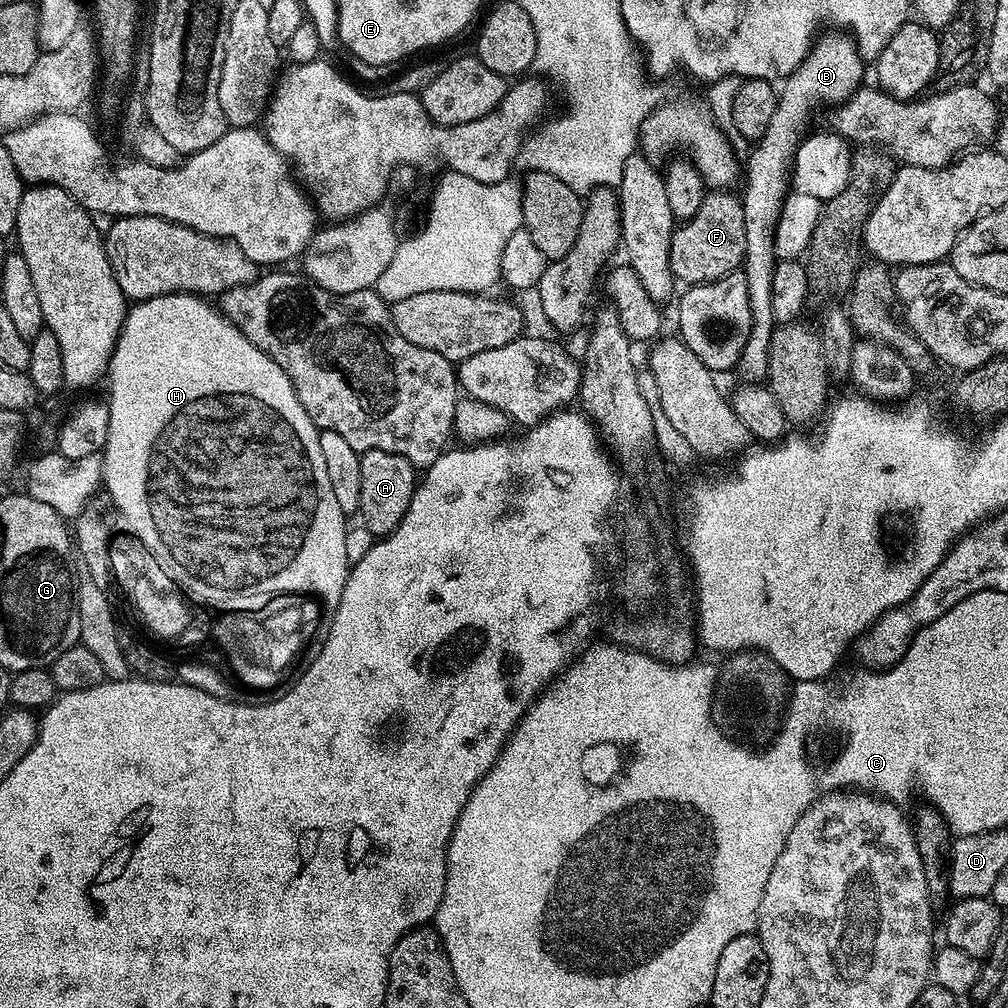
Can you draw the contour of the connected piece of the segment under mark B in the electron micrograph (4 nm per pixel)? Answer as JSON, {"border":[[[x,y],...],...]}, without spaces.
{"border":[[[832,34],[836,36],[817,35],[808,57],[804,59],[783,81],[776,97],[776,109],[774,118],[770,118],[770,126],[766,129],[766,134],[762,134],[760,140],[755,141],[752,153],[748,156],[748,177],[744,180],[744,192],[742,199],[744,202],[744,217],[746,218],[746,254],[742,271],[746,278],[746,286],[750,290],[750,314],[752,315],[752,329],[750,338],[746,342],[746,350],[742,350],[742,358],[738,365],[738,372],[741,372],[743,379],[748,382],[760,382],[768,374],[768,351],[770,350],[770,338],[772,330],[776,327],[774,318],[774,306],[770,298],[770,282],[774,282],[774,270],[778,263],[776,251],[774,250],[774,234],[776,233],[776,223],[780,217],[780,211],[784,205],[784,197],[790,191],[790,177],[792,175],[792,161],[796,158],[796,151],[800,149],[800,143],[804,140],[809,131],[808,123],[812,120],[812,111],[819,104],[832,104],[839,106],[848,100],[856,92],[856,89],[865,83],[864,68],[865,61],[860,59],[860,52],[856,49],[856,41],[844,34]]]}

